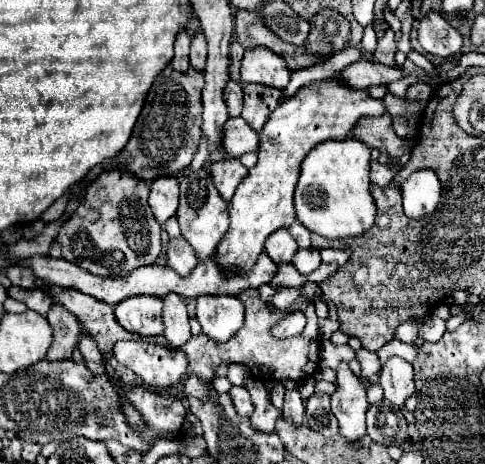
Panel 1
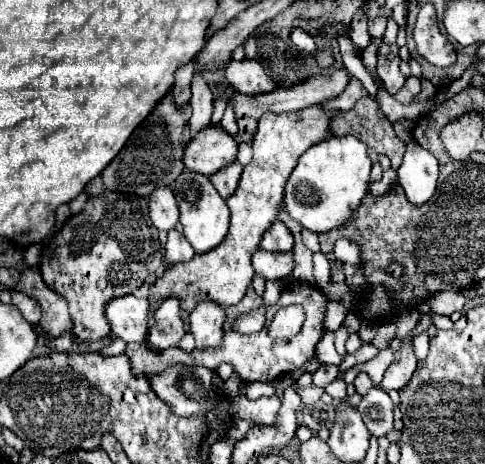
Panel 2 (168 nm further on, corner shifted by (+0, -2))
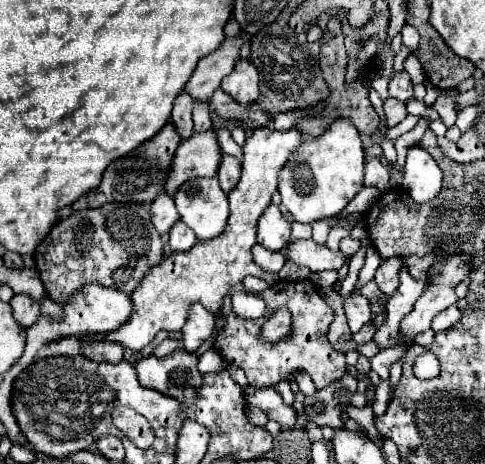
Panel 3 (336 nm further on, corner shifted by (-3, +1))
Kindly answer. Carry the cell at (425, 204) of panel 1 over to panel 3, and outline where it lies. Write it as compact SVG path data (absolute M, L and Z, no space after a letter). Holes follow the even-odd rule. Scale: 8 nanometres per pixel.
M412 148L408 152L402 186L414 202L428 202L438 196L442 188L442 170L426 150Z

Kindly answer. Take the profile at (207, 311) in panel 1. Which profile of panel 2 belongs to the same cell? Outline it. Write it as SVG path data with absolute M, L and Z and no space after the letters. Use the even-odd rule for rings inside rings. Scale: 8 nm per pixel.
M203 301L191 311L191 333L195 337L195 347L209 349L219 347L225 323L225 309L217 303Z

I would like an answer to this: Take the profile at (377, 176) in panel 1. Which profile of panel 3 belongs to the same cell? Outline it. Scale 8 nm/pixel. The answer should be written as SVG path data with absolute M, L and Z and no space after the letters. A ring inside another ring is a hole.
M368 160L366 162L366 174L364 174L364 186L376 186L382 194L390 190L390 172L382 166L380 160Z

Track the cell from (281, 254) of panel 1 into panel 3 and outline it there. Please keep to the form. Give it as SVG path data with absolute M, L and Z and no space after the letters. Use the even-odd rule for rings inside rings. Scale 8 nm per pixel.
M270 204L258 220L258 244L268 250L282 250L290 240L290 222L282 216L280 208Z

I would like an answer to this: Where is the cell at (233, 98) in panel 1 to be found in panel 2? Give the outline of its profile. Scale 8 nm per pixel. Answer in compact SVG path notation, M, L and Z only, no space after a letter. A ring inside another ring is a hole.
M227 103L227 109L225 109L225 115L221 119L221 127L231 133L233 137L237 135L237 123L235 123L235 115L233 115L233 103Z

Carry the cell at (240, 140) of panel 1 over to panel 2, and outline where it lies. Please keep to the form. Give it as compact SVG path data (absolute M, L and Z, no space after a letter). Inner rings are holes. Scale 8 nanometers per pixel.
M209 125L197 133L197 137L185 149L185 169L211 175L217 169L229 165L237 157L239 143L219 125Z

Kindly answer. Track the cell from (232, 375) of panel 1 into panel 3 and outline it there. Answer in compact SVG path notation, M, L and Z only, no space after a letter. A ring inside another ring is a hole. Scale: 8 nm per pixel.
M206 350L198 360L198 370L202 374L206 374L206 372L218 372L218 370L222 370L220 364L222 364L220 354L216 350Z

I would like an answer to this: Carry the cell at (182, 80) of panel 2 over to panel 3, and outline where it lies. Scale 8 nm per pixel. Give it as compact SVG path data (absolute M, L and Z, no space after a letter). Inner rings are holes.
M182 92L176 98L176 102L174 102L174 110L172 110L170 122L174 124L174 128L176 128L176 132L180 134L182 140L190 138L192 130L194 130L194 124L192 124L192 104L194 104L194 100L186 92Z

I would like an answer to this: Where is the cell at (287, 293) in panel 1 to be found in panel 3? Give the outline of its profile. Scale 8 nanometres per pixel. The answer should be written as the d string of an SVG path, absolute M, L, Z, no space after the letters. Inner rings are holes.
M248 276L244 279L245 289L253 294L260 294L262 290L269 287L268 283L260 278Z

